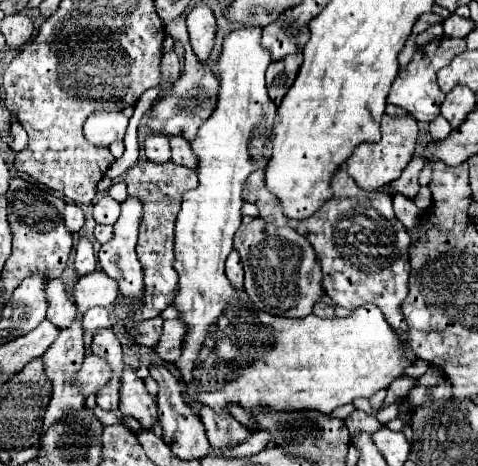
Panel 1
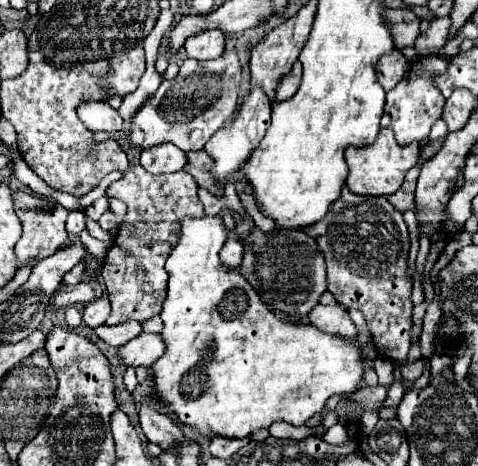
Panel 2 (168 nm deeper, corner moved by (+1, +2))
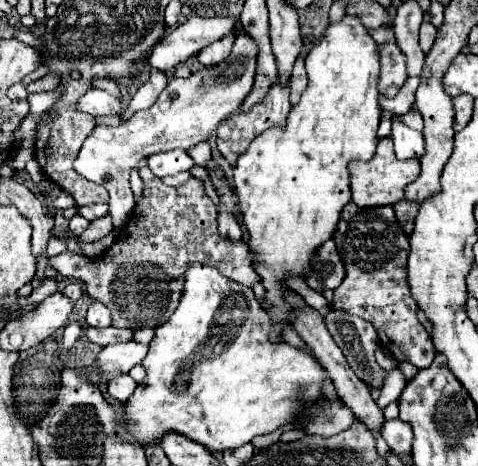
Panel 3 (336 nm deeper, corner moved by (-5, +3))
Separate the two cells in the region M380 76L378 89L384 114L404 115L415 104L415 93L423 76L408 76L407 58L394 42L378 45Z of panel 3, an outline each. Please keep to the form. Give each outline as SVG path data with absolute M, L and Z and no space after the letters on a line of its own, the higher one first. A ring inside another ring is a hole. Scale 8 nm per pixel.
M394 42L378 45L380 53L380 76L378 89L386 98L395 97L409 79L407 58Z
M422 75L409 77L395 97L386 98L380 95L379 100L384 114L390 116L408 113L412 108L412 104L415 104L415 93L422 78Z

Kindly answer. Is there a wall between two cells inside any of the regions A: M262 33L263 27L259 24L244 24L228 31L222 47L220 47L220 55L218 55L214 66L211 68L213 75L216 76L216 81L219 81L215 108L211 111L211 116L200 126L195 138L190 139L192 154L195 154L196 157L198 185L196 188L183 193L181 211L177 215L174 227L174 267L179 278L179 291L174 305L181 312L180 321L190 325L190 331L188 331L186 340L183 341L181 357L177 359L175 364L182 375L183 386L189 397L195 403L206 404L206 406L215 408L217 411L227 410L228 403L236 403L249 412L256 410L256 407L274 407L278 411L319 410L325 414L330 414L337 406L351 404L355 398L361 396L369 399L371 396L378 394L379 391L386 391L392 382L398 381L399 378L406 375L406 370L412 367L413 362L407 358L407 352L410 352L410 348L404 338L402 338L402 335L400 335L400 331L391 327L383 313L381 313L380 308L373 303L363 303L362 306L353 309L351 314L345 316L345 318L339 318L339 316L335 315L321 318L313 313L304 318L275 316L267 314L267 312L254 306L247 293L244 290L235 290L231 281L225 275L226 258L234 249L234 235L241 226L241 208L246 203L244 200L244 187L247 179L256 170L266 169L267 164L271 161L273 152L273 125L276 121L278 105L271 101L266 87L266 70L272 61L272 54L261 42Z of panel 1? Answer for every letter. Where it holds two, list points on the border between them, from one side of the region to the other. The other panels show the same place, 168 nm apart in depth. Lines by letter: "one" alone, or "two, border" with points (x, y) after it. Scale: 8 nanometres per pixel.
A: one

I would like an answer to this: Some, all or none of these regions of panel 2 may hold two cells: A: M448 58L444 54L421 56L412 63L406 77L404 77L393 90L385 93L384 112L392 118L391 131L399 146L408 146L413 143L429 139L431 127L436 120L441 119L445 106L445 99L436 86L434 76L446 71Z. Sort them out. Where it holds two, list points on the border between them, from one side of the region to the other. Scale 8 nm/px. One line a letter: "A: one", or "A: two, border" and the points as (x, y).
A: one

